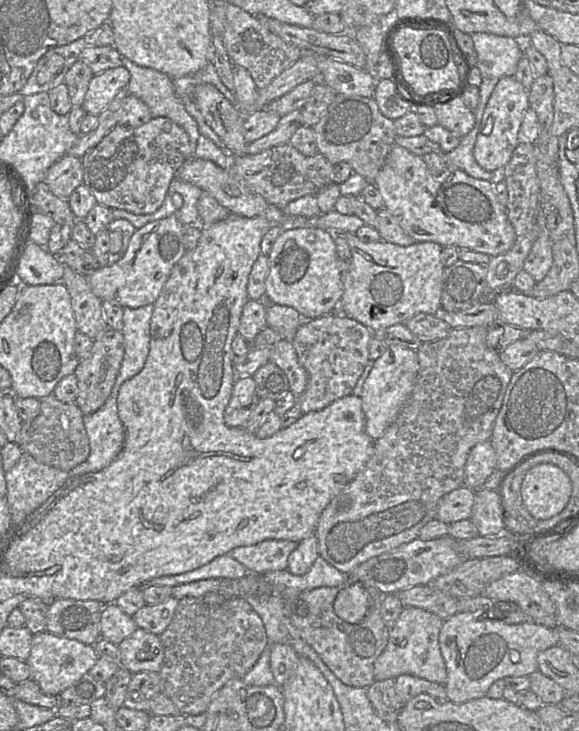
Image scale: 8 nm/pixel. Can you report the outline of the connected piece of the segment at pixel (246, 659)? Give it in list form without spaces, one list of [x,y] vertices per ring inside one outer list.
[[[184,597],[179,600],[170,624],[159,637],[164,650],[159,672],[163,681],[163,693],[183,715],[206,713],[215,694],[229,681],[242,679],[268,647],[263,621],[243,598],[226,598],[221,604],[212,605],[204,602],[202,597]]]

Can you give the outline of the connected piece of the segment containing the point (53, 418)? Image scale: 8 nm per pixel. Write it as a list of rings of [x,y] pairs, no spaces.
[[[52,393],[40,399],[40,411],[36,417],[23,421],[15,442],[23,452],[38,462],[69,471],[87,459],[89,439],[84,427],[84,414],[75,402],[62,402]]]

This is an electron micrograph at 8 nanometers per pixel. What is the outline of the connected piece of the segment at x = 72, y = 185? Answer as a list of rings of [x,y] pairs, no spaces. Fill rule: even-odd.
[[[65,155],[56,161],[45,177],[51,192],[65,200],[83,183],[83,166],[79,157]]]

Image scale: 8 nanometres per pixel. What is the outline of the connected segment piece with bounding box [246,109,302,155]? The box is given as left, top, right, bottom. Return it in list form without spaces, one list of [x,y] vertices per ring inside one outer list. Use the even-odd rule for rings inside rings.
[[[294,110],[281,117],[273,131],[247,144],[246,155],[261,153],[271,147],[289,143],[297,128],[302,126],[302,112]]]

